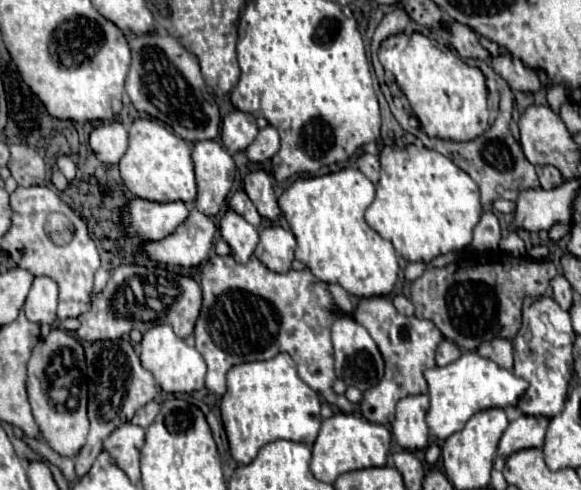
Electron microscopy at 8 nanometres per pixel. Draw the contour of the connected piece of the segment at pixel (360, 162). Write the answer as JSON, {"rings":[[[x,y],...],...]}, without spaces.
{"rings":[[[363,154],[357,158],[357,166],[359,170],[373,182],[379,182],[379,174],[381,174],[381,164],[379,164],[379,156],[371,156],[371,154]]]}

